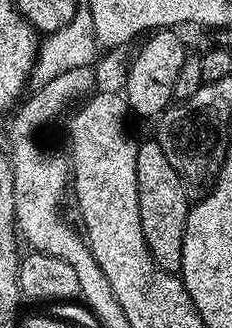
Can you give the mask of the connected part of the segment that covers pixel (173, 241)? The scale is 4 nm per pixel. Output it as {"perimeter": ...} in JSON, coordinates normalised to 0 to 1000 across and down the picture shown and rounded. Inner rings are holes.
{"perimeter":[[[642,421],[629,439],[608,433],[591,442],[591,576],[599,579],[599,665],[616,677],[616,713],[634,726],[634,762],[651,762],[651,787],[703,826],[776,832],[789,811],[789,726],[823,610],[797,601],[806,595],[802,567],[772,543],[754,506],[720,494],[720,470],[703,470],[672,424]]]}

